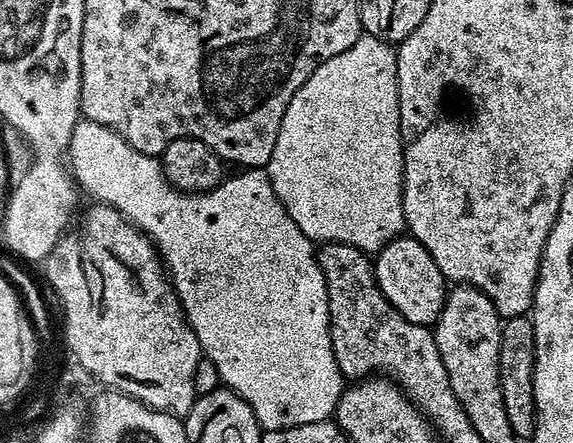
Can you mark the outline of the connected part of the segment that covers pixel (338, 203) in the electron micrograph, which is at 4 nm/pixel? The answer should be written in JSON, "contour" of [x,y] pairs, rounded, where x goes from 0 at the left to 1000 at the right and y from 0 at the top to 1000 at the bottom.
{"contour":[[[642,77],[630,79],[613,104],[613,113],[599,113],[599,122],[585,122],[585,131],[571,131],[515,203],[508,230],[501,230],[501,248],[494,257],[494,275],[487,284],[487,302],[480,312],[480,339],[473,339],[473,357],[466,372],[466,391],[487,456],[499,470],[522,519],[543,544],[560,551],[604,551],[620,555],[639,573],[656,573],[668,555],[693,540],[709,521],[703,483],[703,411],[707,409],[707,339],[700,332],[700,269],[696,266],[696,203],[693,201],[693,111],[674,90]]]}

